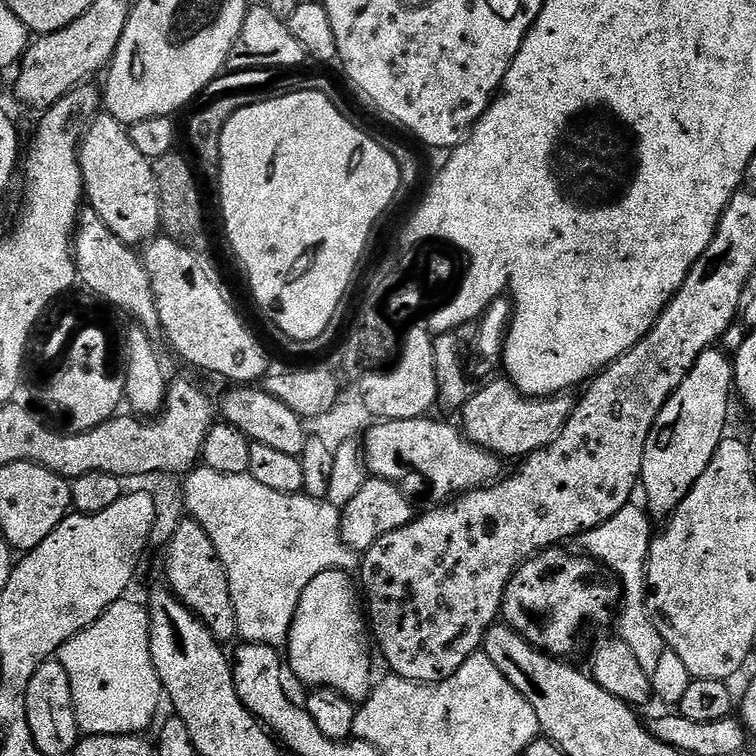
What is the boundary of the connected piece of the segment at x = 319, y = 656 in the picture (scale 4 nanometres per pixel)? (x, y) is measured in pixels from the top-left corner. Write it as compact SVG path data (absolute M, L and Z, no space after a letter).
M347 571L318 574L303 590L298 602L286 645L287 667L292 667L293 674L307 686L333 688L348 700L363 702L374 687L368 644L370 648L366 612L353 577Z

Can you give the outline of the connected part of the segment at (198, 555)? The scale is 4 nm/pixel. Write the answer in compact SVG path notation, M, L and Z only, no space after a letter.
M193 518L181 519L168 544L162 548L162 553L164 576L168 579L167 587L172 595L182 601L210 629L216 640L235 641L238 636L238 618L231 598L230 582L219 560L218 551L203 526Z

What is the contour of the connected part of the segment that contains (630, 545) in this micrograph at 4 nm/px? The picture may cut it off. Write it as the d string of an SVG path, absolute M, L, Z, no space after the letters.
M633 502L622 506L610 522L602 522L602 526L594 526L594 530L584 533L579 537L578 544L581 544L583 551L591 556L597 564L603 566L618 581L622 589L622 603L618 608L618 620L620 616L620 632L618 639L630 646L638 666L647 676L655 677L660 663L666 657L666 645L662 634L654 626L654 622L648 616L648 551L652 545L654 535L653 517L649 515L639 503Z

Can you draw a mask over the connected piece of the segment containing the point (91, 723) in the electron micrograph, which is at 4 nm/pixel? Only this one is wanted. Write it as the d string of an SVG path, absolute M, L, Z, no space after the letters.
M131 598L114 602L86 630L61 646L58 659L70 674L76 721L81 733L144 734L160 708L162 689L150 654L148 609Z

